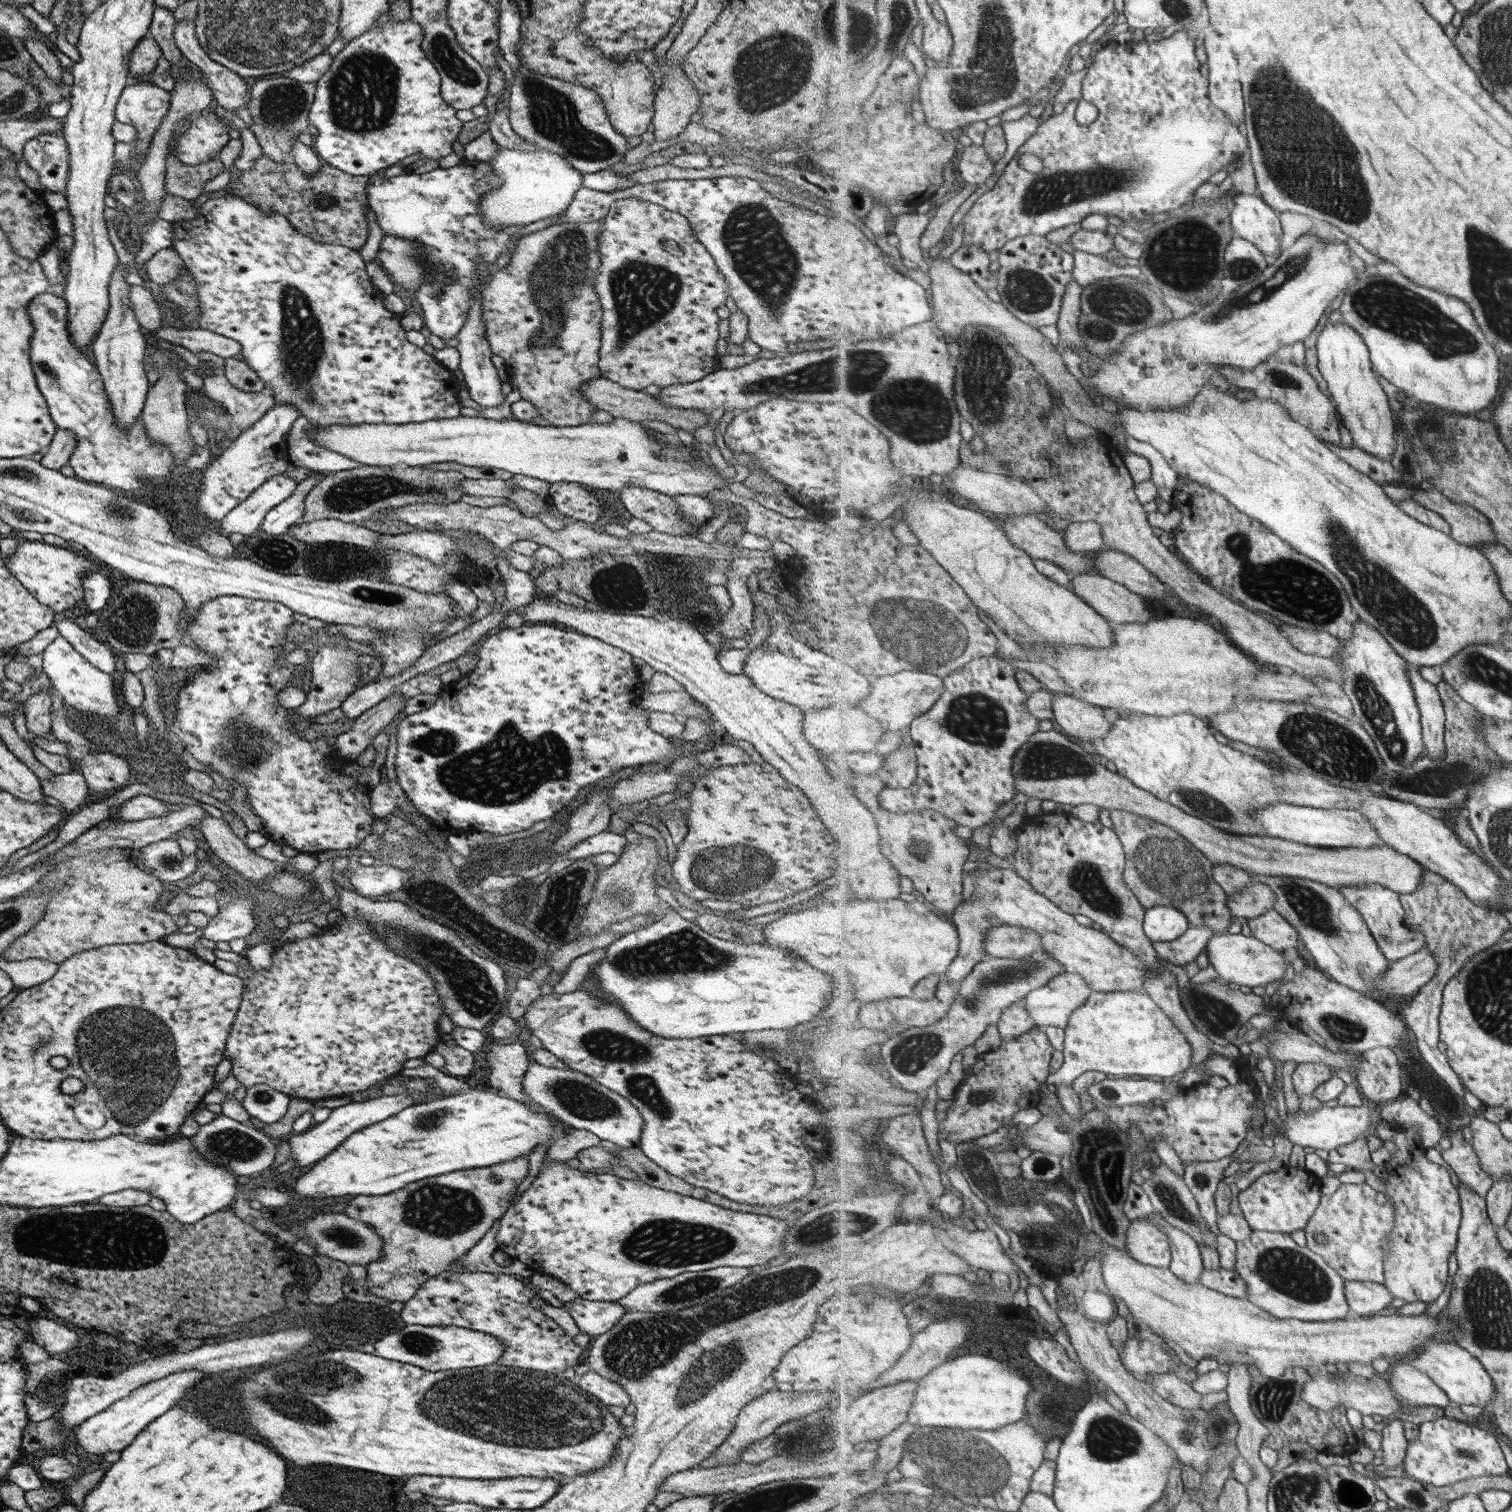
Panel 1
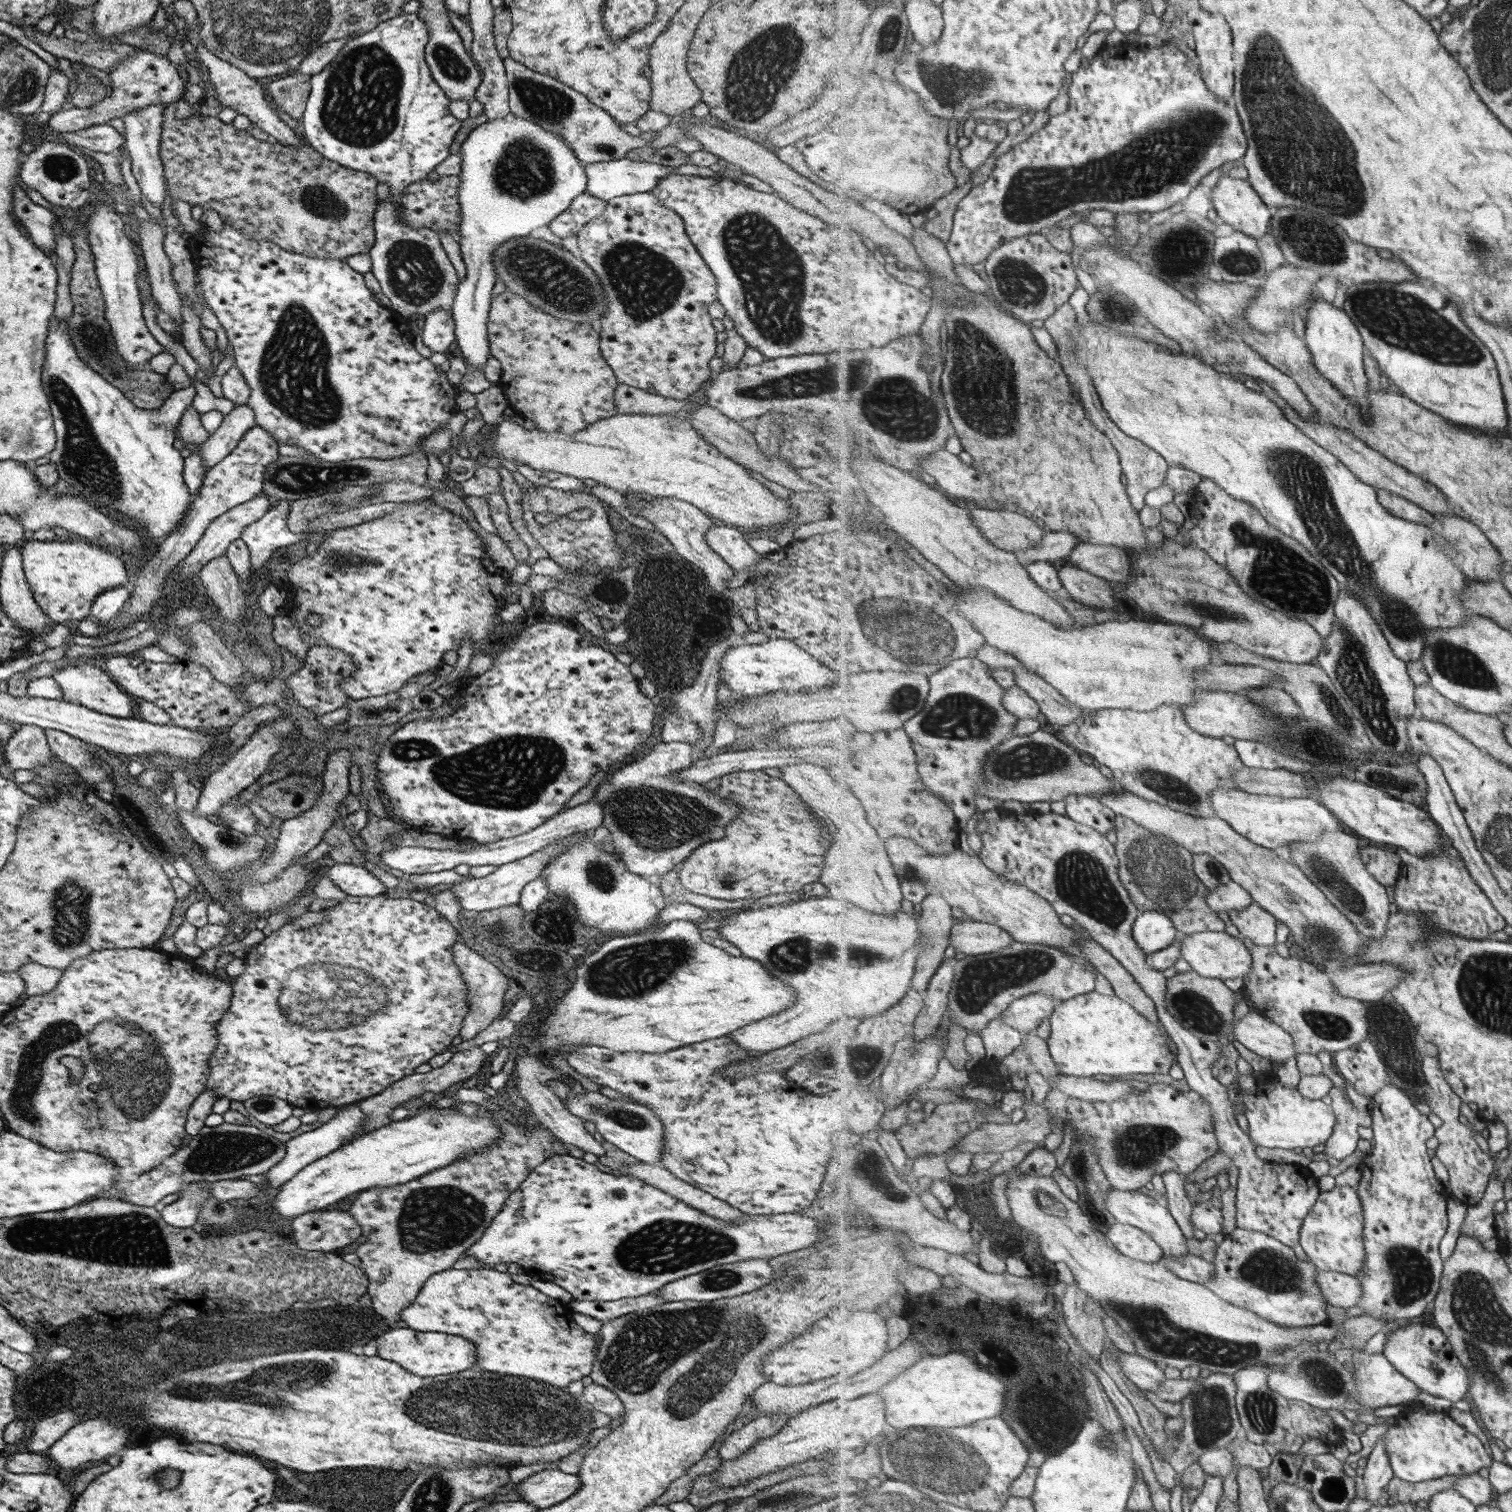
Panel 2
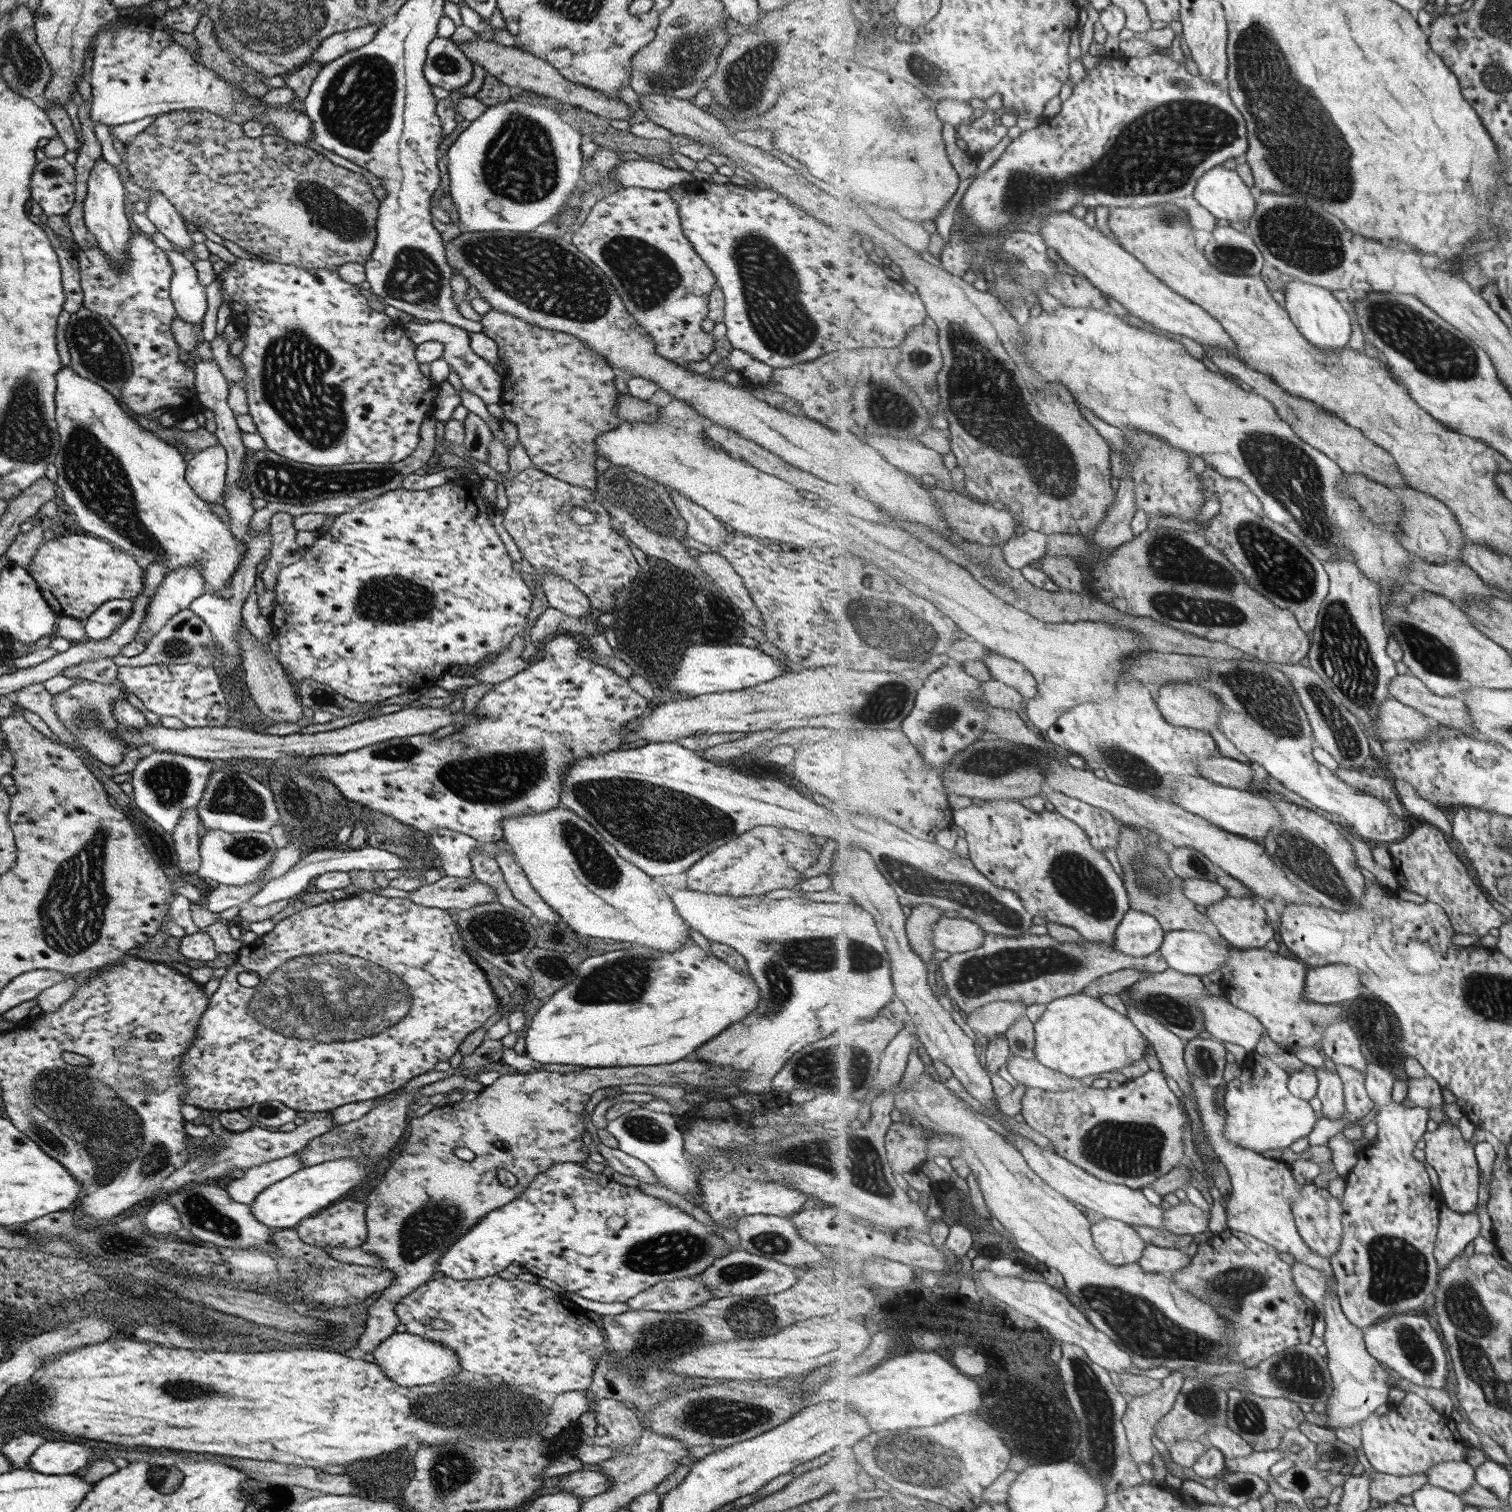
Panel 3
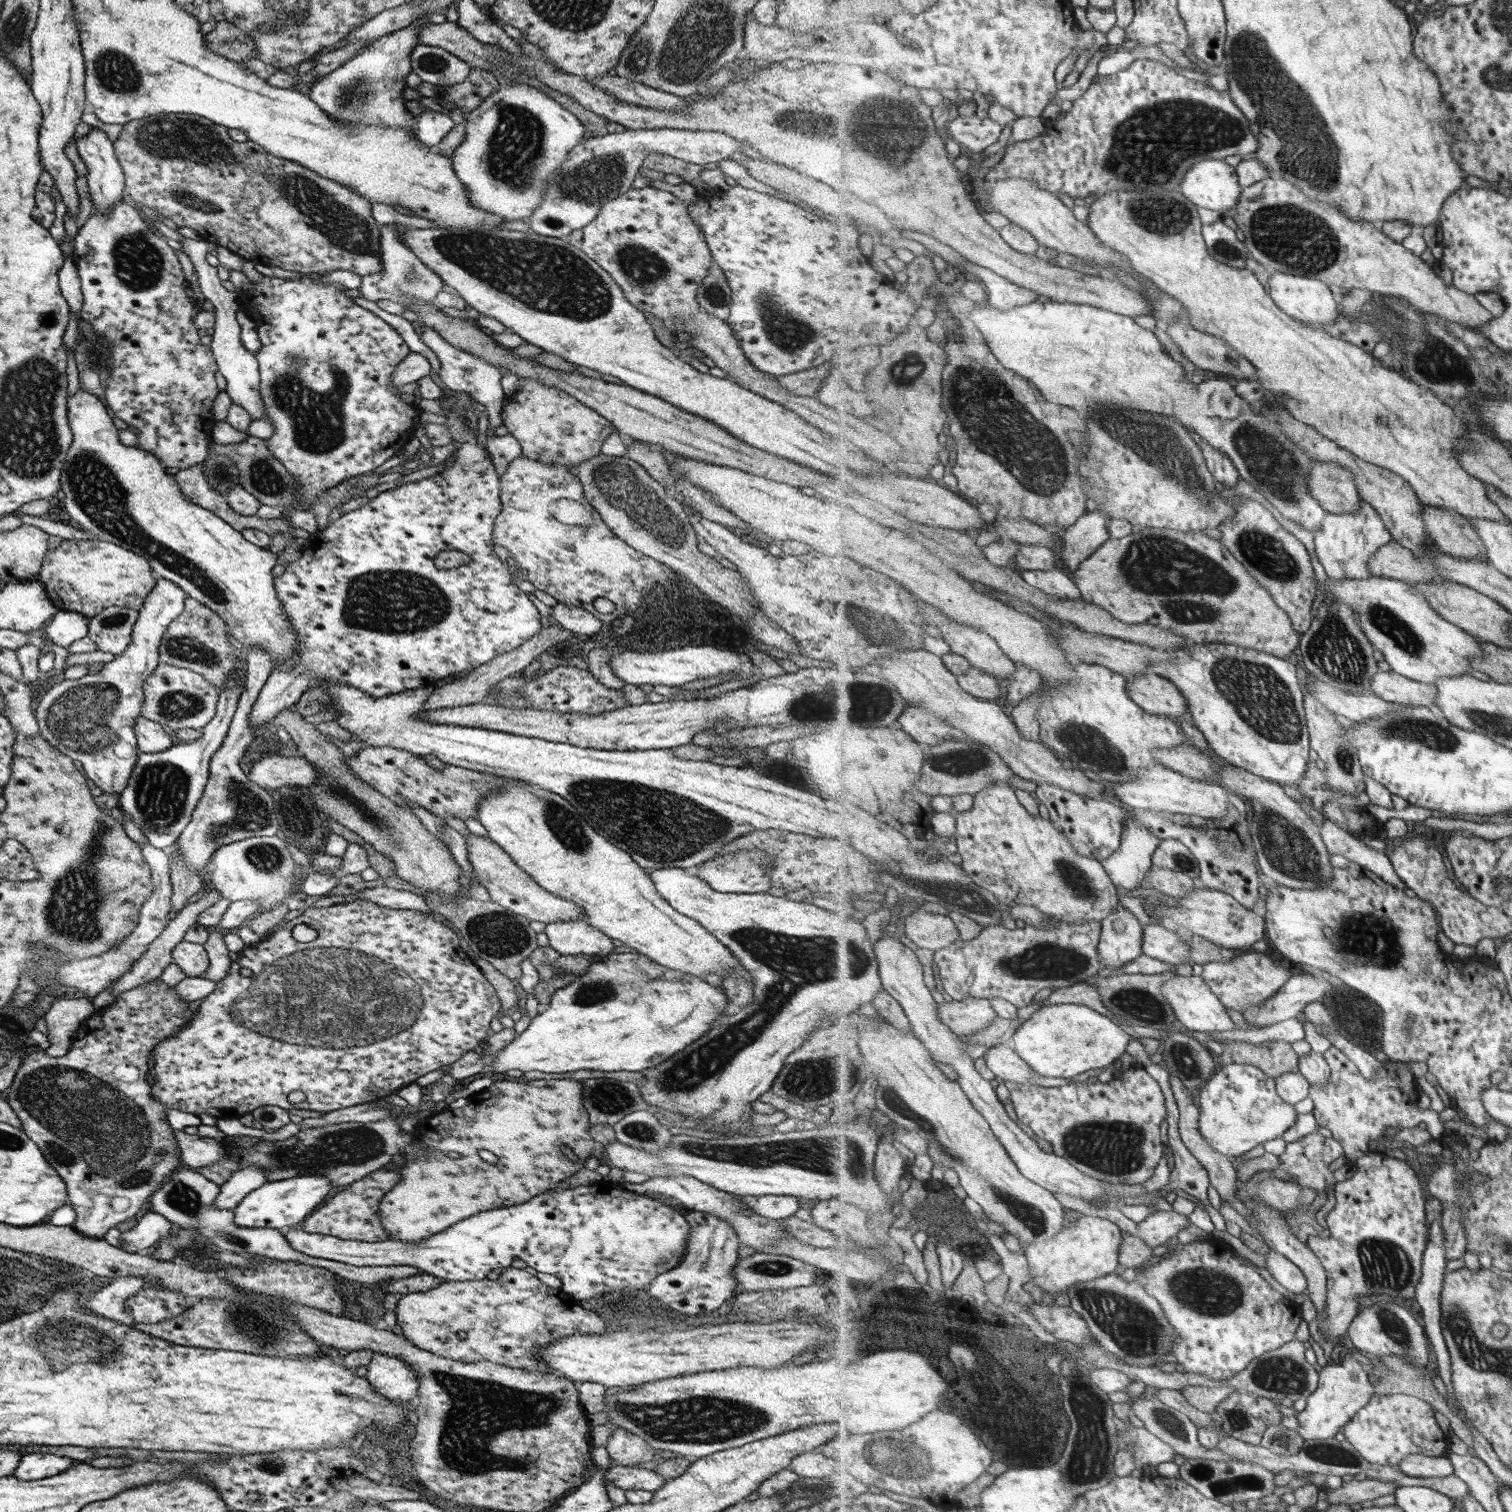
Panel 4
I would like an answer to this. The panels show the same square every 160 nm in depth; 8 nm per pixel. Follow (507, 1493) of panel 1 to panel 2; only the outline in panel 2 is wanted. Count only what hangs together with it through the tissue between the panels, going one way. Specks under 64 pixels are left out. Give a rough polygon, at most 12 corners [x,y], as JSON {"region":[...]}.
{"region":[[550,1467],[527,1476],[511,1492],[545,1509],[577,1492],[577,1474]]}

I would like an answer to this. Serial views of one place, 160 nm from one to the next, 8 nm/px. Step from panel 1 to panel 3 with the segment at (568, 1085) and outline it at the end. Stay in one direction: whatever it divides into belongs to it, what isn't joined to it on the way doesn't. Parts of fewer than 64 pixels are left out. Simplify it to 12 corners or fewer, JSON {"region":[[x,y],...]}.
{"region":[[639,1107],[607,1121],[617,1149],[661,1186],[700,1196],[675,1114]]}

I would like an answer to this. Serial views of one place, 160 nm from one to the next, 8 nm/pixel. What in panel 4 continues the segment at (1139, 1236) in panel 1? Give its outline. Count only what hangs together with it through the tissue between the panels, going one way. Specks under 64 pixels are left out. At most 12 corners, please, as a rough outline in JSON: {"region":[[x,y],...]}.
{"region":[[1083,1215],[1047,1242],[1023,1242],[1049,1301],[1119,1270],[1124,1233]]}

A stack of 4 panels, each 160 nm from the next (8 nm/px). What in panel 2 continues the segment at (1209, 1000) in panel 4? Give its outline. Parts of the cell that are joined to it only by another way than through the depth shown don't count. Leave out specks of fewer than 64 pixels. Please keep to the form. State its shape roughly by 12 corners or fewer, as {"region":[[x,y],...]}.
{"region":[[1263,1013],[1233,1022],[1231,1038],[1272,1064],[1297,1058],[1293,1036]]}

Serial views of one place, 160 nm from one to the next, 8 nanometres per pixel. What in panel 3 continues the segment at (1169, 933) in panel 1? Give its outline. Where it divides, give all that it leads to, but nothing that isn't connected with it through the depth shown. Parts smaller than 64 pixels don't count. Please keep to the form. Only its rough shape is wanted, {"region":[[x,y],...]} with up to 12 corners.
{"region":[[1131,909],[1116,948],[1145,957],[1160,950],[1166,930],[1153,915]]}

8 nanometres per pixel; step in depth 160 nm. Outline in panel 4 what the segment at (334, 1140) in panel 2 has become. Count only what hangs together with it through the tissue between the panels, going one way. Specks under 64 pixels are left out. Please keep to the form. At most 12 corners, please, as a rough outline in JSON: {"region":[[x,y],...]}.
{"region":[[244,1166],[220,1184],[216,1209],[232,1210],[259,1188],[266,1172]]}

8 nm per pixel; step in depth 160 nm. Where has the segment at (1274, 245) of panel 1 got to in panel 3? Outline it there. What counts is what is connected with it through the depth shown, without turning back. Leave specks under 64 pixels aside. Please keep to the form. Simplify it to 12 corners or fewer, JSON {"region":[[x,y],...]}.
{"region":[[1219,165],[1193,196],[1216,218],[1247,225],[1258,203],[1236,169]]}

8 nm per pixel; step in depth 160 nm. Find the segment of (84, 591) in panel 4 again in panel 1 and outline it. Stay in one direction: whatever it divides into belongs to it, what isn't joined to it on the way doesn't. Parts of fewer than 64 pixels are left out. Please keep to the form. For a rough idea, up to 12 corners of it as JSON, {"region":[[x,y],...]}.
{"region":[[21,542],[5,568],[60,616],[96,565],[70,548]]}

